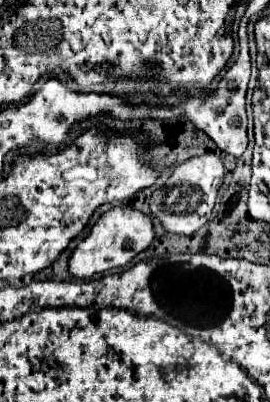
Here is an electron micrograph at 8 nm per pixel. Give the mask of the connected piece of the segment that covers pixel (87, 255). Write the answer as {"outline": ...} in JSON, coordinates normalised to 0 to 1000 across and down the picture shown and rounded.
{"outline":[[[419,515],[352,550],[330,585],[278,614],[256,639],[256,679],[285,694],[330,694],[352,679],[463,664],[507,629],[537,624],[559,609],[567,590],[567,560],[544,535],[485,515]]]}

